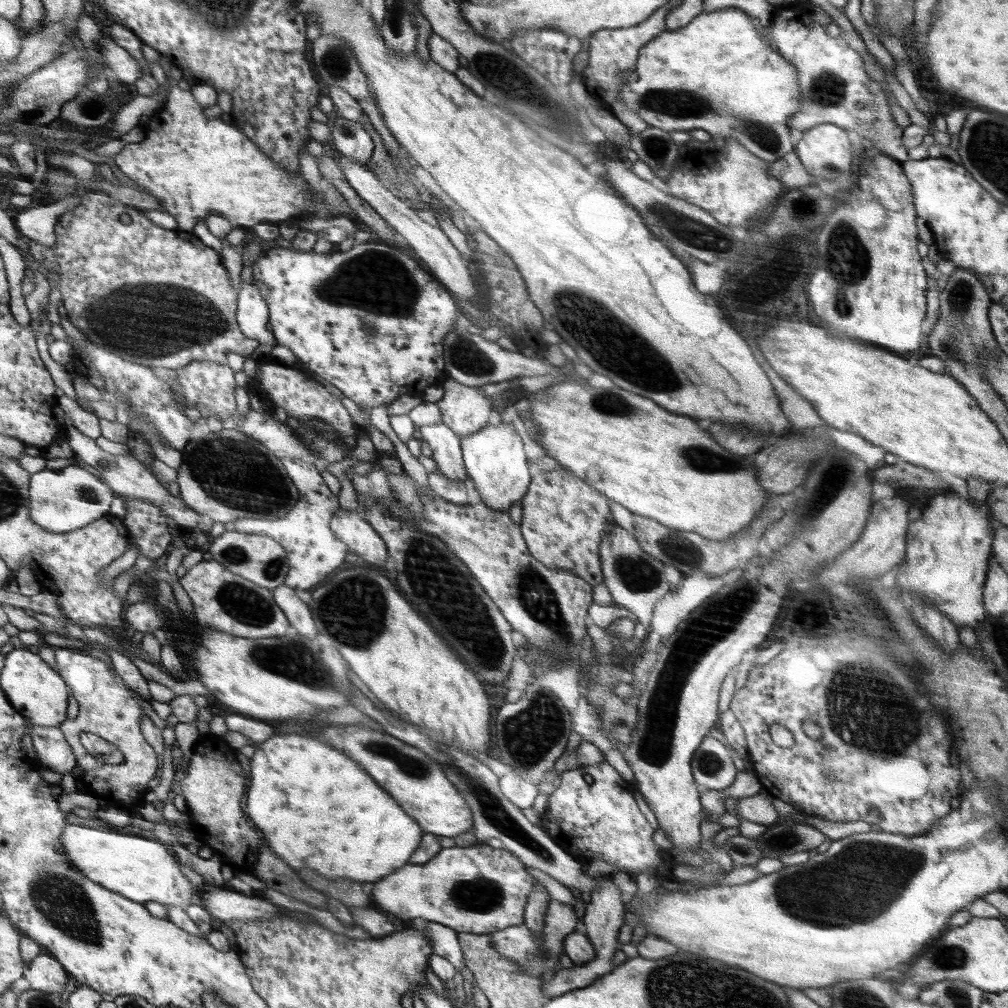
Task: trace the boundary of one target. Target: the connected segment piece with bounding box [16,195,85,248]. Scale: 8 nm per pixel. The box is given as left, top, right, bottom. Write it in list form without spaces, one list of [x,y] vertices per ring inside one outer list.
[[[71,195],[65,200],[51,205],[42,205],[34,209],[27,209],[16,218],[17,226],[21,233],[30,240],[38,241],[44,246],[56,246],[58,233],[56,226],[60,216],[80,206],[85,196]]]

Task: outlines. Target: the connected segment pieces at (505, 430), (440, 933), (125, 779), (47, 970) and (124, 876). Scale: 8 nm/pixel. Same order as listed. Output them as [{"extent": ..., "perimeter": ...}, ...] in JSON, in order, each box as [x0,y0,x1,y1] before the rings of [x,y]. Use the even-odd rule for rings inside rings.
[{"extent":[460,421,532,511],"perimeter":[[[503,421],[498,424],[487,424],[473,434],[460,436],[463,466],[467,476],[472,479],[474,486],[488,507],[497,511],[509,510],[516,501],[522,500],[532,476],[528,472],[528,458],[524,452],[522,438],[512,434],[514,428]]]},{"extent":[422,921,464,971],"perimeter":[[[425,921],[422,932],[431,938],[434,954],[447,958],[459,971],[464,968],[464,955],[455,930],[434,921]]]},{"extent":[57,647,162,809],"perimeter":[[[60,647],[57,650],[57,659],[58,672],[72,688],[73,695],[79,700],[81,706],[78,718],[63,722],[61,729],[74,747],[78,764],[84,767],[83,781],[87,787],[89,784],[94,784],[98,788],[104,788],[106,792],[112,792],[112,776],[114,776],[114,790],[118,790],[118,794],[124,798],[122,802],[126,806],[123,807],[130,809],[138,806],[143,795],[150,790],[148,784],[154,778],[158,778],[162,772],[161,756],[156,754],[156,750],[144,738],[144,732],[142,732],[142,720],[146,716],[146,708],[140,704],[138,694],[126,684],[126,680],[114,668],[112,669],[113,665],[108,664],[106,660],[95,658],[84,650],[75,648],[70,650],[66,647]],[[84,732],[94,733],[118,745],[126,756],[124,763],[108,764],[98,754],[91,752],[82,742]]]},{"extent":[24,952,72,992],"perimeter":[[[49,952],[35,958],[30,962],[24,980],[28,980],[32,989],[48,992],[64,992],[72,975],[68,969]]]},{"extent":[62,824,203,909],"perimeter":[[[70,824],[62,839],[68,857],[85,876],[135,902],[147,904],[154,901],[187,909],[196,904],[196,899],[203,898],[202,888],[194,886],[184,874],[176,850],[155,836],[110,832],[102,828]]]}]

